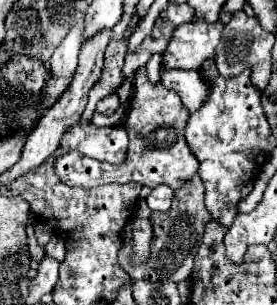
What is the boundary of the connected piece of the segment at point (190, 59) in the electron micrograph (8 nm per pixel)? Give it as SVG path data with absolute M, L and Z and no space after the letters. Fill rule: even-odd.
M204 19L176 27L166 51L162 53L164 69L200 69L202 63L216 55L222 37L222 23L206 23Z

